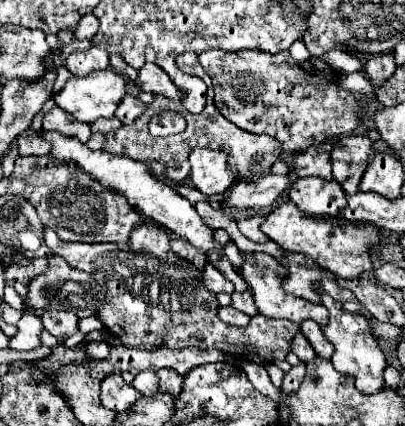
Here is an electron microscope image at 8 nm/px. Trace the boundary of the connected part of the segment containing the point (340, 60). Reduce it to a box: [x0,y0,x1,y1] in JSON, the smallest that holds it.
[318,50,362,72]

